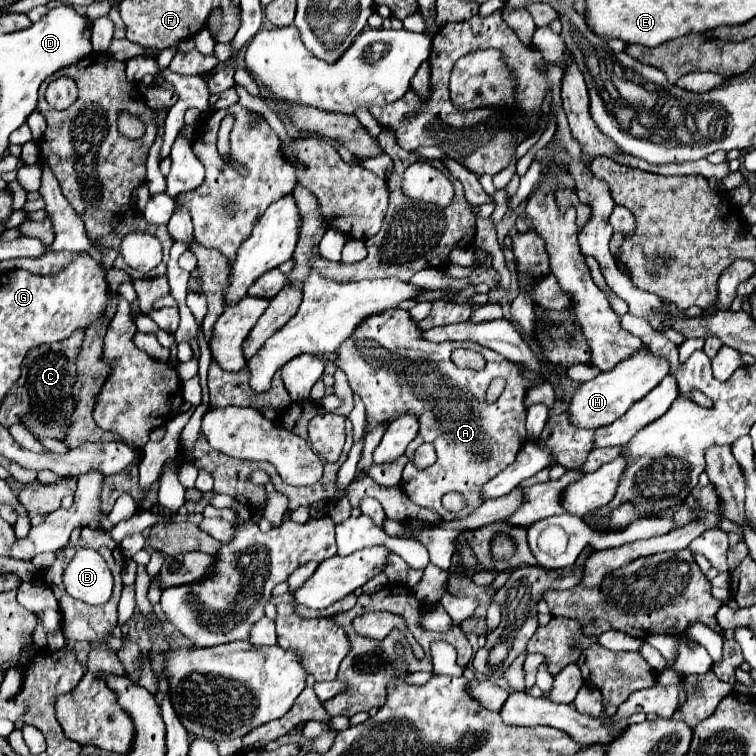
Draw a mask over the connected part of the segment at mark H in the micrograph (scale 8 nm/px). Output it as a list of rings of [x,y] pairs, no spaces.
[[[642,345],[636,353],[622,359],[614,369],[600,373],[596,379],[582,383],[570,403],[568,413],[572,421],[586,429],[596,429],[610,425],[612,421],[620,419],[636,401],[646,397],[666,375],[670,373],[670,361],[662,355],[656,355],[648,345]]]

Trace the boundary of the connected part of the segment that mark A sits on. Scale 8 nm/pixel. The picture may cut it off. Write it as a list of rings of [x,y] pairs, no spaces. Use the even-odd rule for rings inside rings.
[[[404,309],[368,317],[368,321],[356,331],[356,337],[344,341],[338,349],[336,367],[348,375],[352,391],[362,399],[368,431],[378,425],[390,425],[402,415],[418,417],[420,431],[406,449],[408,463],[400,487],[412,503],[440,513],[444,521],[466,517],[478,509],[484,503],[482,487],[516,459],[520,447],[526,443],[524,423],[528,411],[524,407],[524,397],[530,389],[544,383],[542,379],[526,379],[522,367],[504,361],[496,351],[484,349],[482,345],[472,345],[470,341],[428,341],[424,331]],[[456,347],[482,353],[486,367],[480,371],[456,367],[450,359],[450,353]],[[494,377],[504,377],[506,389],[494,403],[488,403],[486,391]],[[426,441],[436,447],[438,459],[434,465],[418,469],[414,465],[414,451]],[[450,491],[460,491],[466,497],[466,507],[456,515],[444,511],[440,503]]]

